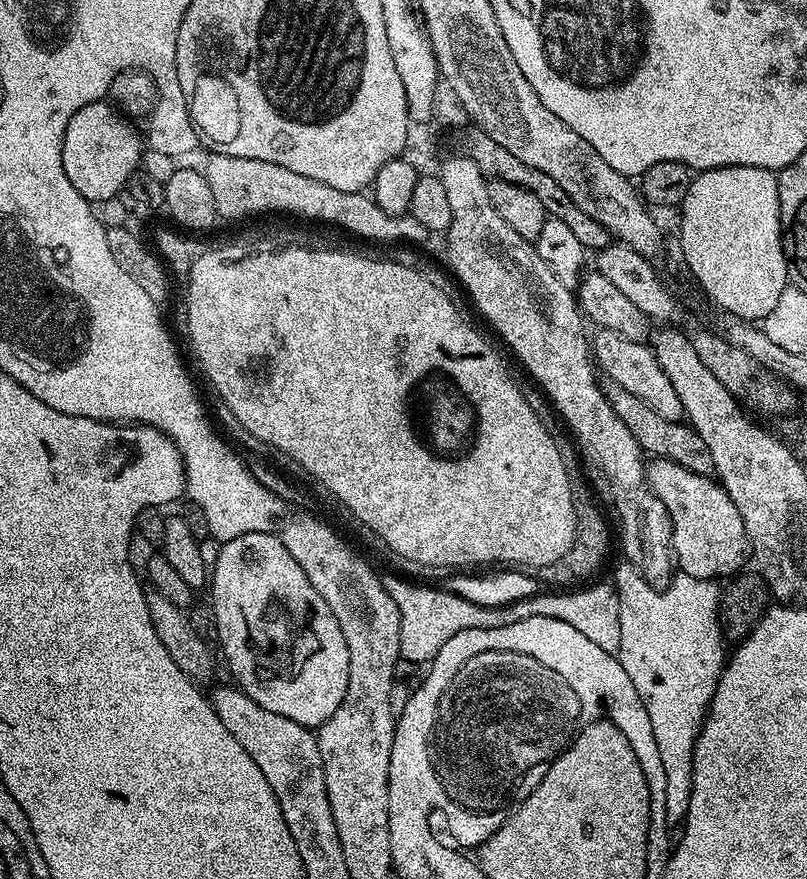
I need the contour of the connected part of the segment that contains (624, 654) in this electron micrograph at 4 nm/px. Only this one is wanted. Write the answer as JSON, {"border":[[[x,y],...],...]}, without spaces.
{"border":[[[620,562],[616,568],[616,580],[614,579],[614,587],[620,601],[620,650],[618,659],[622,670],[626,670],[626,674],[634,680],[634,690],[638,690],[638,698],[642,698],[642,706],[646,706],[646,714],[656,718],[656,728],[654,729],[654,742],[664,740],[664,757],[662,757],[662,771],[666,773],[666,780],[674,780],[676,786],[676,804],[674,804],[674,814],[677,818],[683,818],[688,812],[690,806],[690,790],[692,789],[692,759],[694,758],[694,746],[696,739],[700,733],[700,729],[704,727],[704,716],[708,712],[708,707],[712,701],[714,690],[720,681],[720,674],[724,670],[726,663],[726,648],[724,652],[724,644],[726,645],[726,637],[724,629],[720,623],[720,598],[721,589],[715,580],[703,580],[702,578],[690,578],[683,574],[673,575],[667,584],[659,588],[648,584],[644,581],[644,576],[633,568],[627,562]]]}

